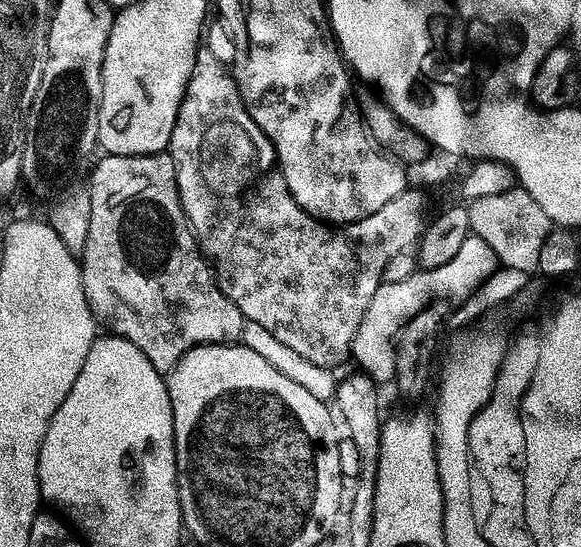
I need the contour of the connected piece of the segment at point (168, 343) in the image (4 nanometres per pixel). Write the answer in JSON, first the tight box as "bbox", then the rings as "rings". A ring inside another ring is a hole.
{"bbox":[80,154,246,376],"rings":[[[150,154],[146,158],[115,158],[103,157],[103,162],[94,170],[90,178],[88,189],[92,200],[92,229],[88,235],[88,248],[80,265],[83,272],[84,286],[87,292],[87,300],[90,302],[91,312],[97,319],[97,325],[105,328],[111,335],[131,341],[138,348],[146,351],[148,360],[151,361],[156,372],[163,376],[169,376],[176,368],[176,364],[189,350],[198,346],[228,346],[235,340],[241,339],[246,327],[246,317],[224,296],[224,292],[218,286],[218,275],[214,273],[214,267],[203,247],[198,241],[198,235],[190,226],[186,213],[180,200],[178,181],[176,180],[176,168],[174,162],[166,154]]]}

